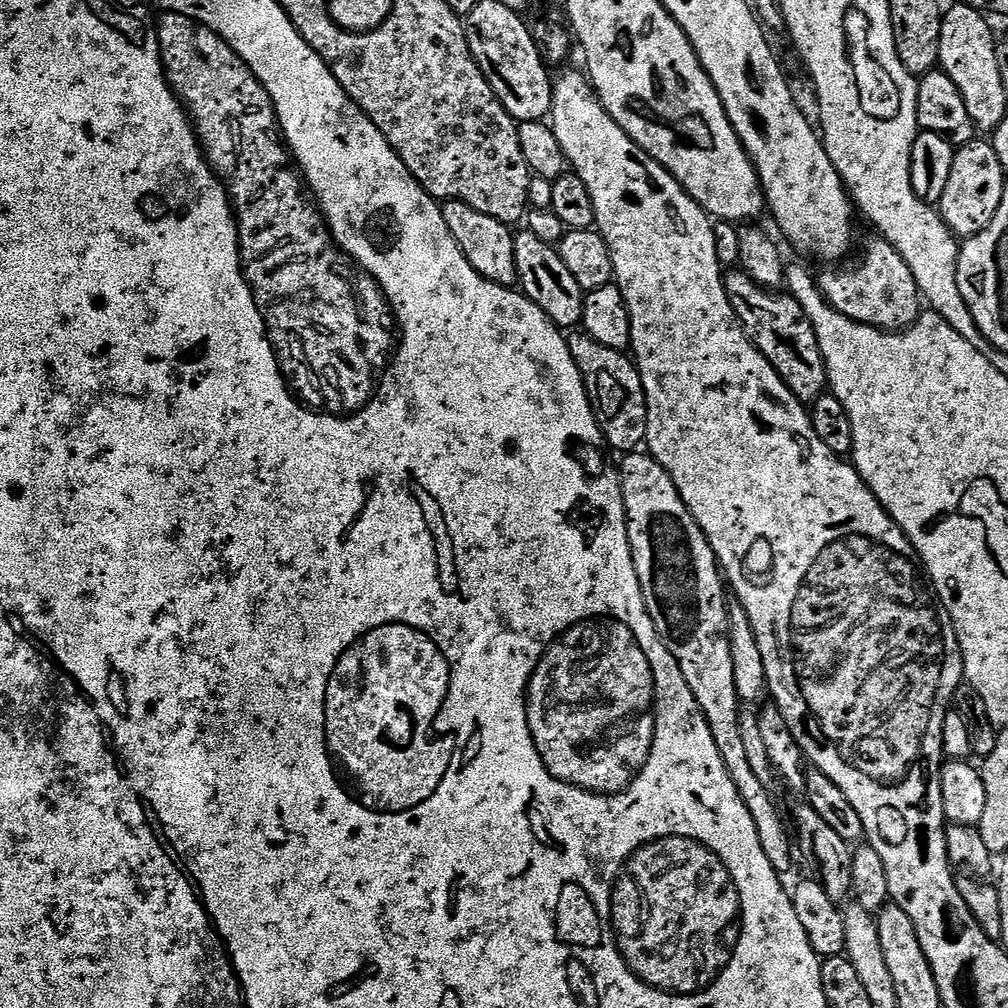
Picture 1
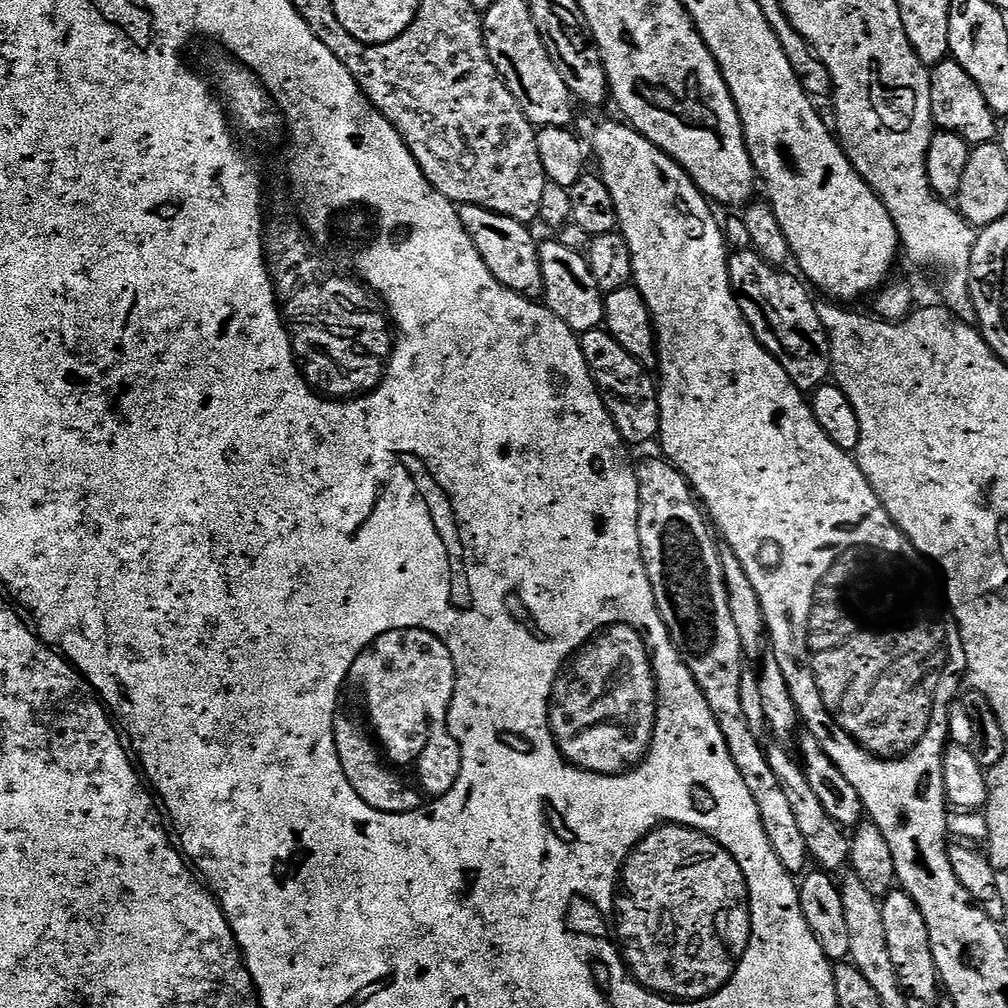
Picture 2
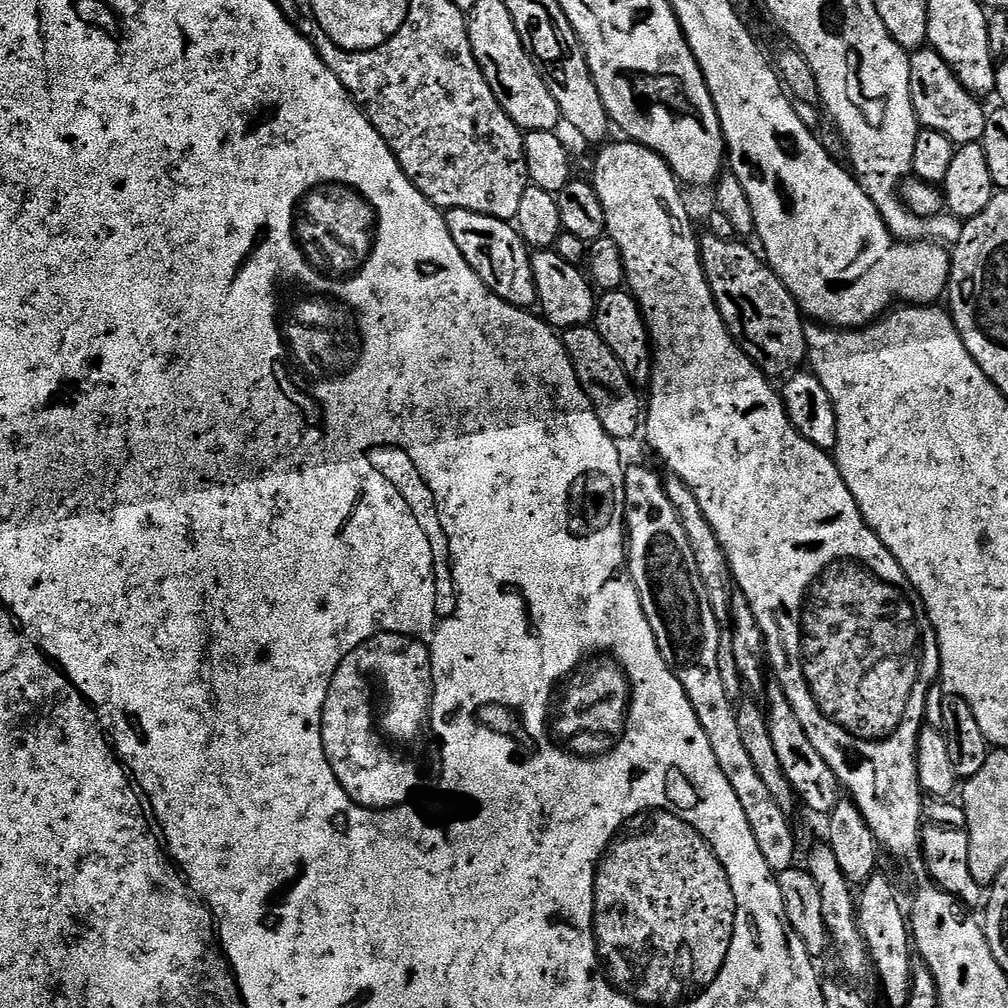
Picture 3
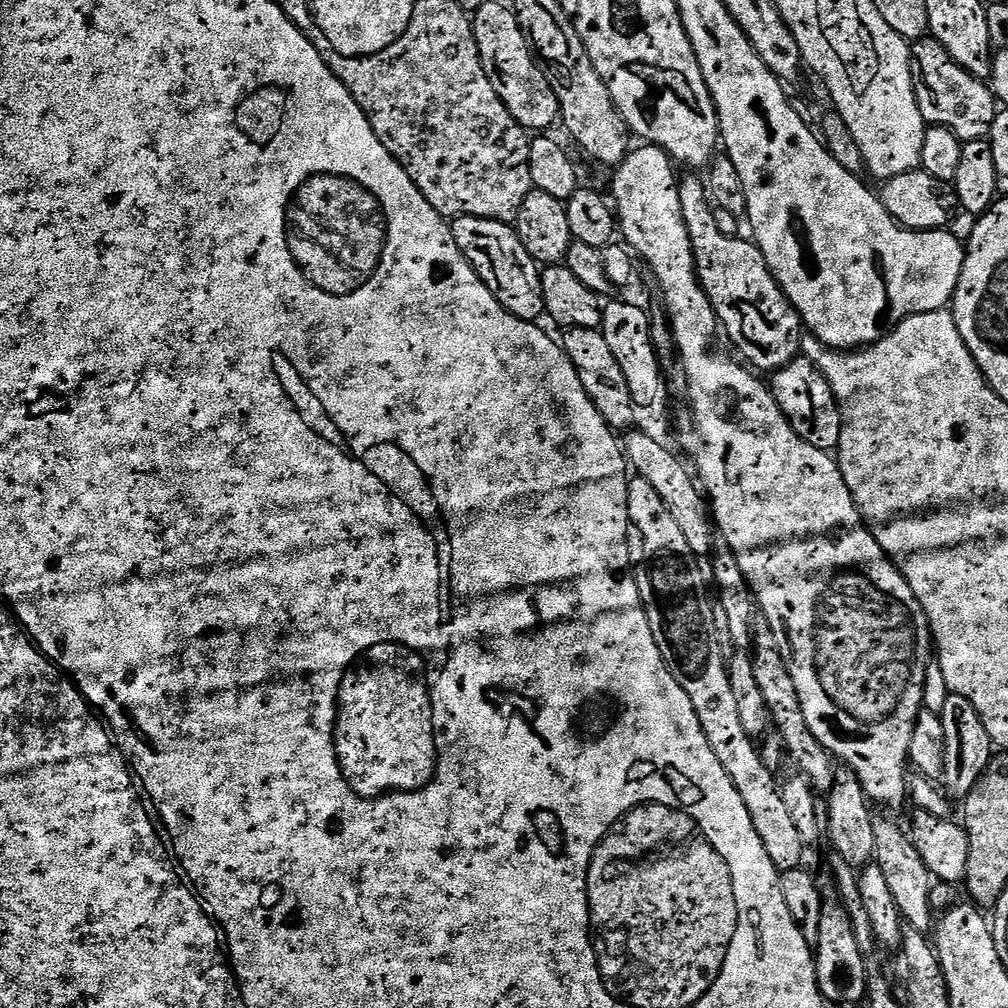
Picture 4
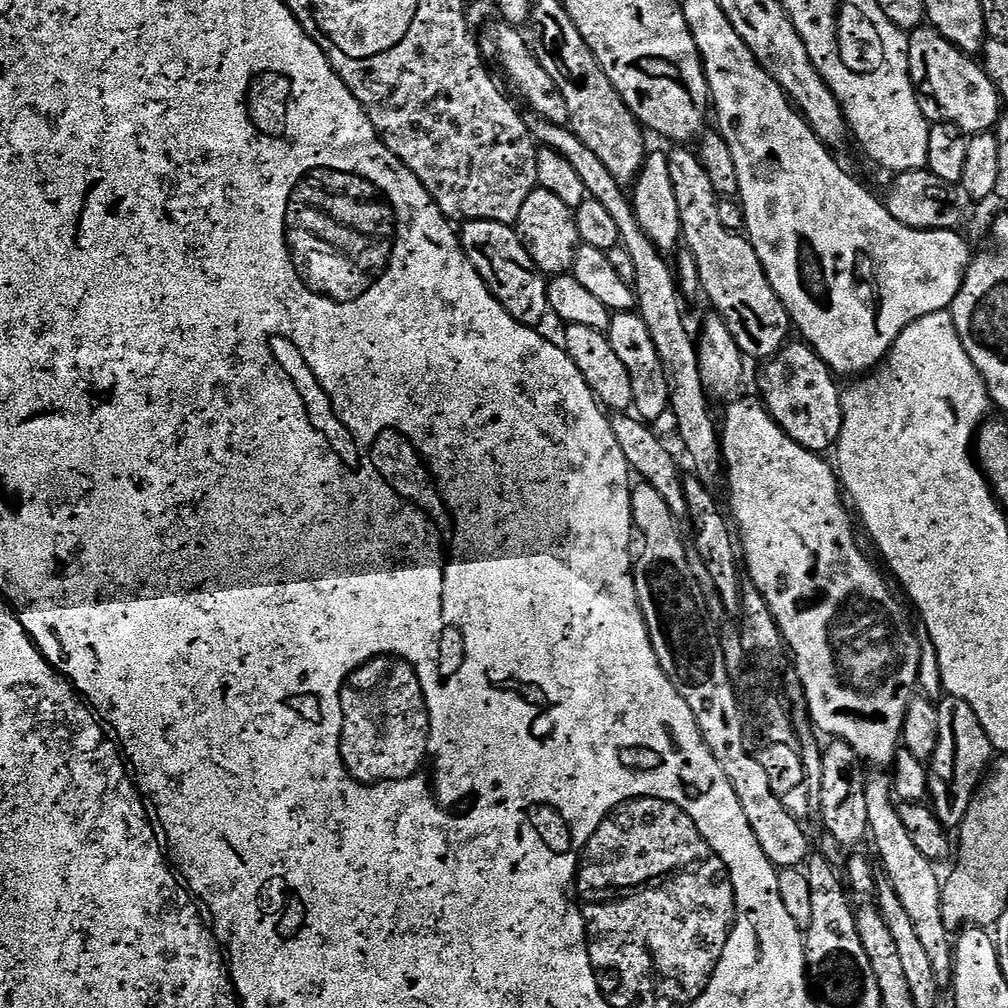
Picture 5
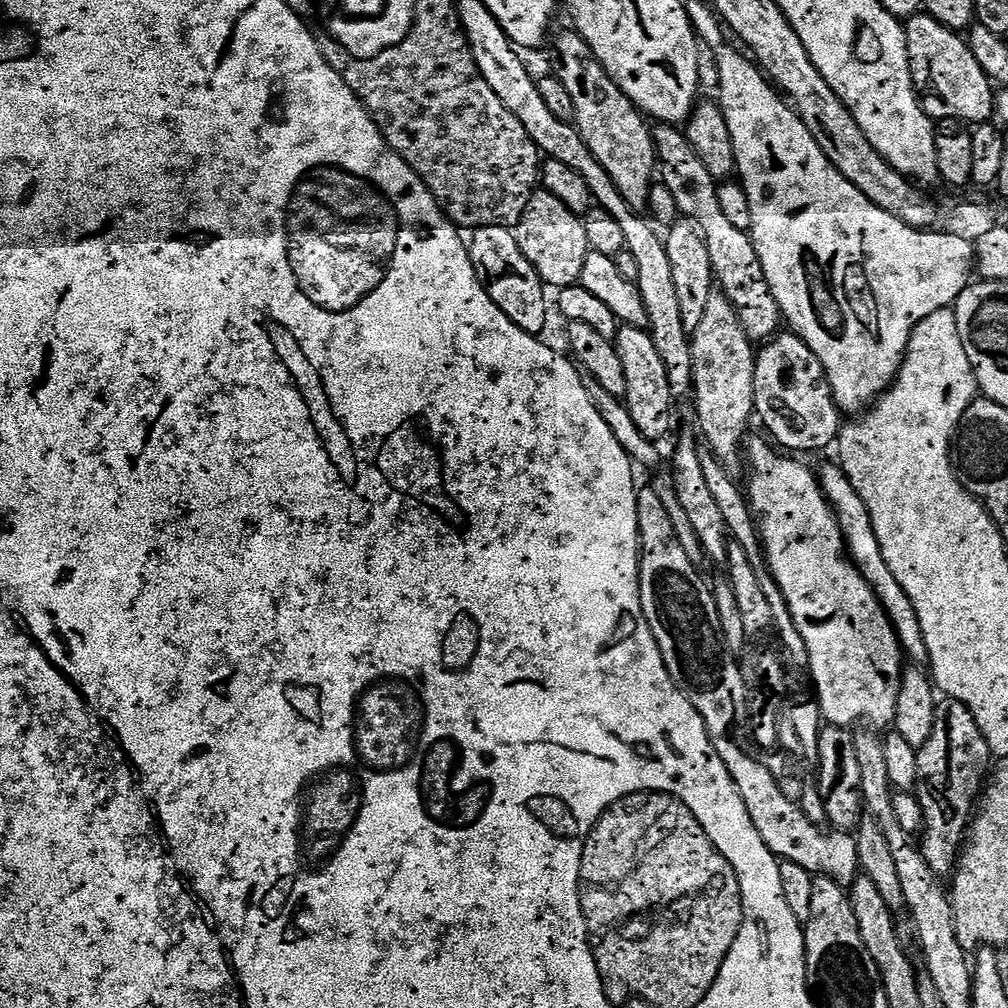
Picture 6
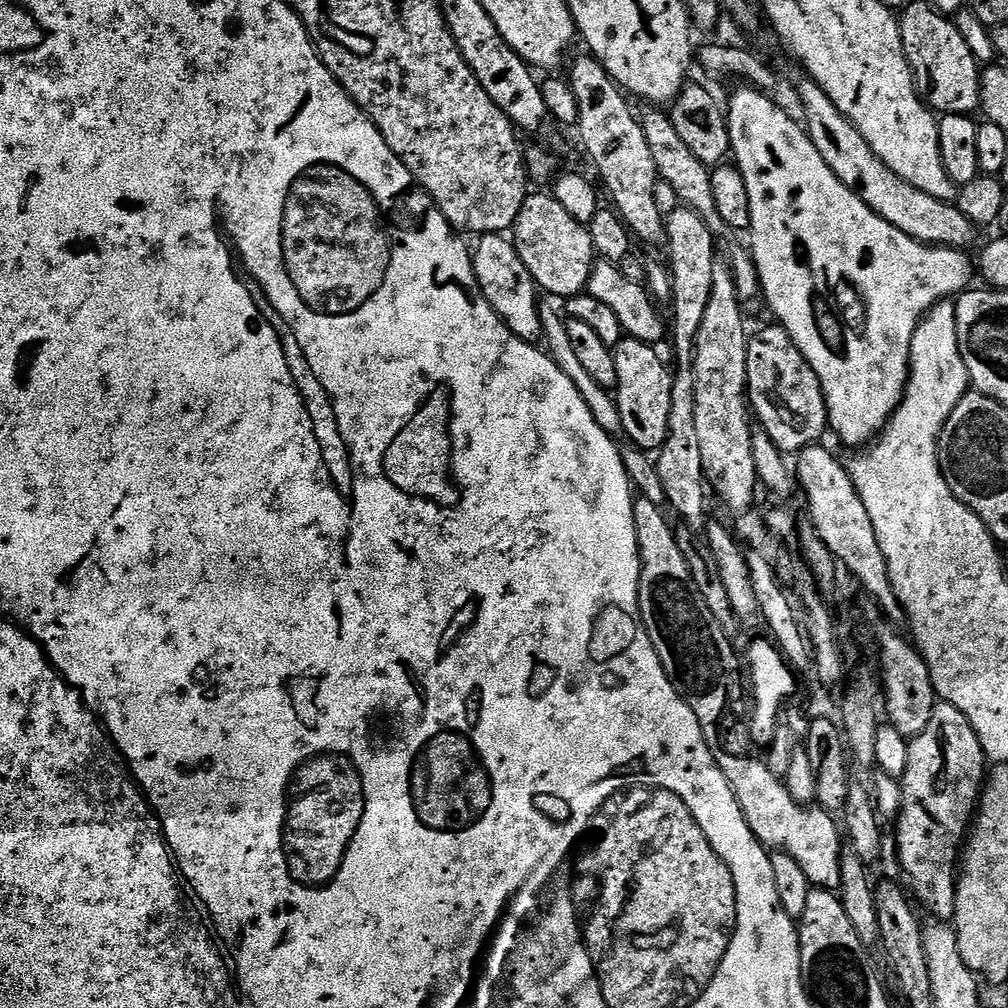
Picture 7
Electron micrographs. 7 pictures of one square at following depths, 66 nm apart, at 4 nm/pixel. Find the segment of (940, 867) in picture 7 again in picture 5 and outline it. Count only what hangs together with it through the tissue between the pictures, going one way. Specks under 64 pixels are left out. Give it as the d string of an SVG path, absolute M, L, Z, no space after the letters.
M945 695L938 704L938 746L930 761L930 807L948 830L959 829L994 760L994 749L970 702Z

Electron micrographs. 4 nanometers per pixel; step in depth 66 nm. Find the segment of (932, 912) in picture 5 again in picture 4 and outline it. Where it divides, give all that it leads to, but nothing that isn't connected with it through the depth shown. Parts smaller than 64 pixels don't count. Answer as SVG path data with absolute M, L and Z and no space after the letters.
M876 818L873 822L873 830L874 846L876 847L874 862L880 867L882 874L886 874L886 882L890 885L890 892L894 894L901 917L920 932L931 933L934 928L934 919L932 920L934 877L932 873L919 857L917 850L912 845L909 833L905 829L903 832L892 820Z

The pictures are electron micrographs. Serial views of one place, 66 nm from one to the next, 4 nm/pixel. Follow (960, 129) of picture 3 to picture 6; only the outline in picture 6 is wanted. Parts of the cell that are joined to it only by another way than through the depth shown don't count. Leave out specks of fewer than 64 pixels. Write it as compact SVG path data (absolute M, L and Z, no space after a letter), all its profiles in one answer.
M927 14L907 17L903 29L908 47L912 86L915 88L917 96L920 97L927 116L933 122L963 120L969 126L977 126L991 121L996 110L997 93L992 92L994 84L980 68L977 59L971 53L967 39L959 31L942 26L942 22L938 22L933 16Z

